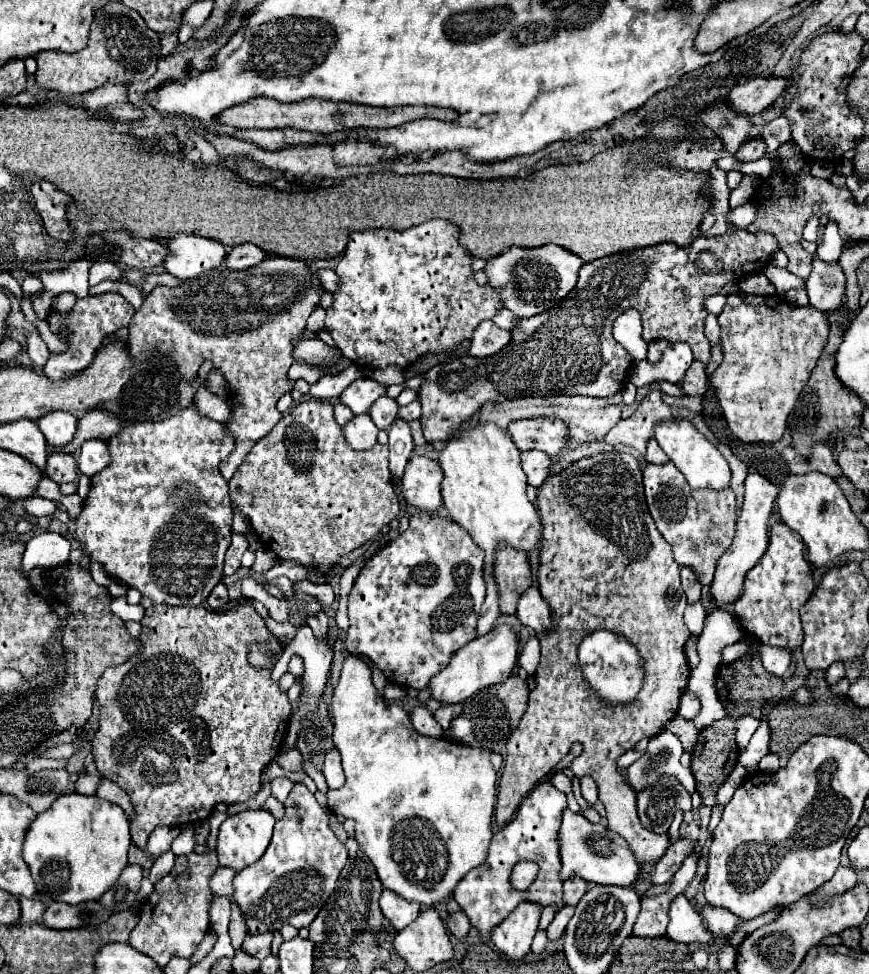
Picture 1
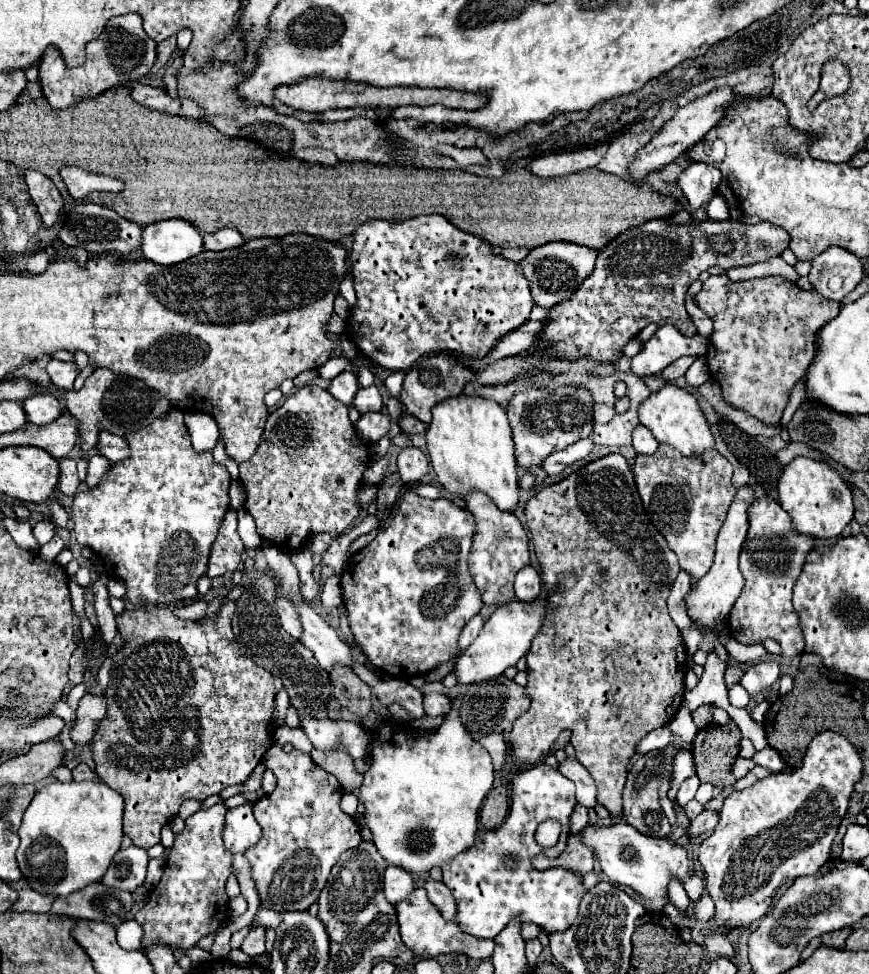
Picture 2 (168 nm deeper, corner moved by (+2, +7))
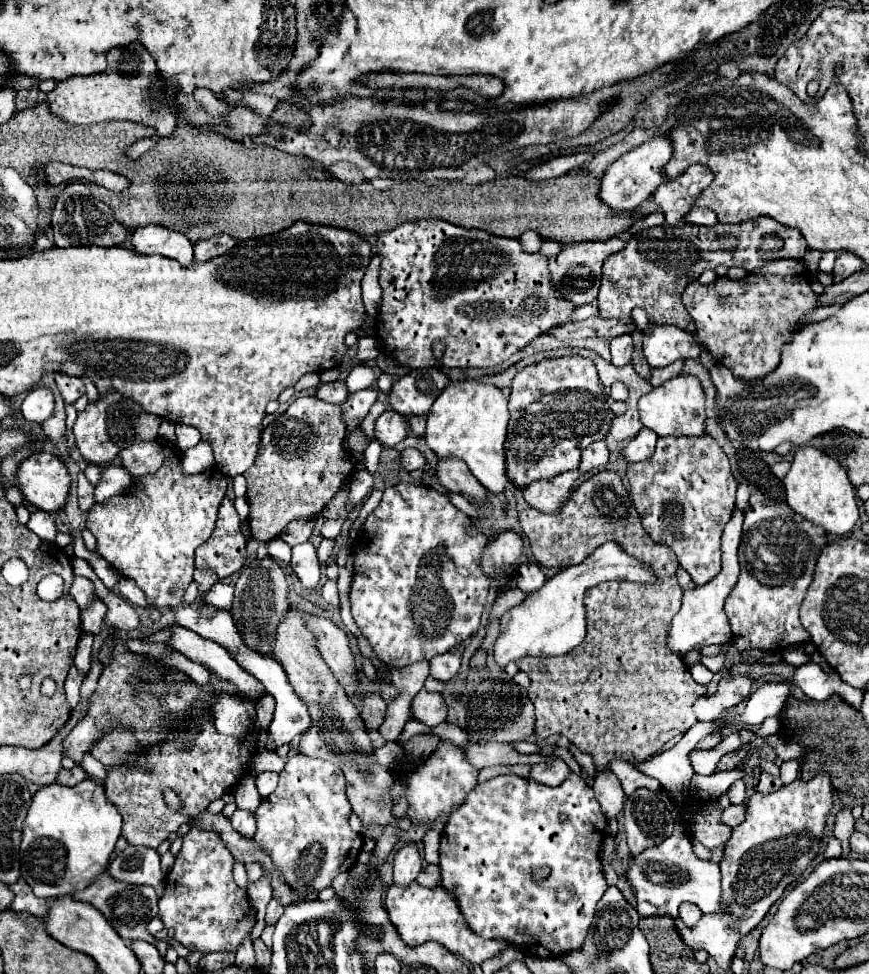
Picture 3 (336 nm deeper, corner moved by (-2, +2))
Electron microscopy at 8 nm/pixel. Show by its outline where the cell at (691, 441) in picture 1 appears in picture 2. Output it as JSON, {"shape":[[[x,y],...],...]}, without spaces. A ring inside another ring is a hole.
{"shape":[[[664,384],[658,392],[652,392],[652,396],[648,396],[638,406],[638,416],[640,422],[654,432],[658,442],[670,444],[684,456],[700,456],[704,450],[714,448],[714,436],[710,432],[704,412],[698,406],[696,396],[676,384]]]}

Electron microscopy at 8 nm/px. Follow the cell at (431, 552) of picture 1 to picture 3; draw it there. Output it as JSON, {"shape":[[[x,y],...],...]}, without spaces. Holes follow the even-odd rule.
{"shape":[[[398,483],[394,487],[388,487],[382,495],[380,505],[372,511],[372,515],[368,517],[366,525],[362,527],[362,531],[358,533],[356,543],[352,545],[352,555],[354,555],[354,577],[352,577],[352,587],[350,587],[350,603],[352,603],[352,617],[356,621],[356,625],[360,627],[362,635],[366,637],[366,641],[370,643],[372,651],[376,653],[376,657],[388,665],[388,667],[408,667],[412,663],[418,661],[430,661],[434,655],[442,655],[450,649],[454,649],[456,645],[460,645],[466,637],[470,637],[472,633],[478,631],[480,627],[480,619],[484,613],[484,605],[486,605],[486,597],[488,597],[488,589],[490,589],[490,581],[486,581],[486,577],[482,577],[482,571],[478,569],[478,561],[482,555],[482,549],[486,545],[488,537],[472,525],[470,517],[464,515],[462,511],[458,511],[448,499],[446,495],[422,485],[422,483]]]}

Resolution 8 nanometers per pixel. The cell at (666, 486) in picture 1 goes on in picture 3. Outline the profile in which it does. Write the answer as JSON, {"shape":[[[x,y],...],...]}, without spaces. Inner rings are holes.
{"shape":[[[666,437],[656,443],[656,451],[648,461],[638,461],[628,465],[628,481],[630,481],[630,495],[632,501],[642,517],[642,525],[646,533],[662,543],[668,545],[680,565],[690,573],[696,585],[704,585],[712,581],[720,573],[720,537],[726,523],[734,511],[736,499],[736,479],[730,473],[730,463],[726,453],[720,445],[710,437]]]}

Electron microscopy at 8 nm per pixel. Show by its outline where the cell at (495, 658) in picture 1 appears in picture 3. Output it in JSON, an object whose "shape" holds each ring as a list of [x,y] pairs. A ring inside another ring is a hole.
{"shape":[[[616,543],[600,545],[586,561],[572,565],[556,573],[546,581],[538,593],[530,593],[520,605],[508,609],[500,617],[500,635],[494,641],[494,663],[506,667],[510,661],[522,657],[548,657],[564,655],[578,647],[586,635],[586,615],[584,615],[584,591],[602,583],[602,581],[654,581],[650,567],[624,553]]]}

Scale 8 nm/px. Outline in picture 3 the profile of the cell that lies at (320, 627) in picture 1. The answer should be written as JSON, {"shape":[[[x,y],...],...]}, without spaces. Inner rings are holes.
{"shape":[[[310,541],[292,547],[292,569],[298,575],[304,589],[316,589],[320,583],[320,563],[316,549]]]}

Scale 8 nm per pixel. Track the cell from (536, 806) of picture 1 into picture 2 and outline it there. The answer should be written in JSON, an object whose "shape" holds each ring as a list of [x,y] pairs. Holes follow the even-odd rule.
{"shape":[[[538,764],[528,770],[510,774],[508,790],[510,812],[504,824],[496,830],[480,828],[474,840],[474,848],[466,848],[466,852],[460,852],[454,860],[442,864],[442,880],[450,888],[458,908],[456,922],[462,932],[478,938],[494,938],[506,924],[510,924],[510,920],[532,922],[546,934],[562,932],[574,922],[580,900],[586,894],[582,876],[564,866],[538,872],[532,868],[530,860],[540,852],[552,854],[556,858],[564,852],[570,834],[570,816],[576,806],[574,782],[564,778],[552,766]],[[548,818],[562,822],[562,834],[556,846],[542,848],[536,844],[534,834],[538,824]],[[506,856],[516,858],[516,868],[508,868],[504,864]]]}

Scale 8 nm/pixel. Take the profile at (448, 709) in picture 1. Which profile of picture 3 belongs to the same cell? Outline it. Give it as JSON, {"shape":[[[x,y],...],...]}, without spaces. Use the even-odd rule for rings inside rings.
{"shape":[[[420,691],[414,699],[412,699],[412,713],[418,721],[422,721],[428,727],[440,725],[446,721],[446,701],[442,693],[428,693],[428,691]]]}

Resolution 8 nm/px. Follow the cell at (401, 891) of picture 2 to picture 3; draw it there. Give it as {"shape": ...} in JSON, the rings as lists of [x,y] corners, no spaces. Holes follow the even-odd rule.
{"shape":[[[406,845],[394,855],[394,885],[408,887],[422,871],[422,855],[416,845]]]}

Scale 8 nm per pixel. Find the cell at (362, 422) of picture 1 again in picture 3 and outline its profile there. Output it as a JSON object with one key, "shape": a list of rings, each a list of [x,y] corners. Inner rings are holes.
{"shape":[[[384,411],[374,427],[374,439],[384,447],[394,447],[406,437],[406,419],[396,411]]]}

